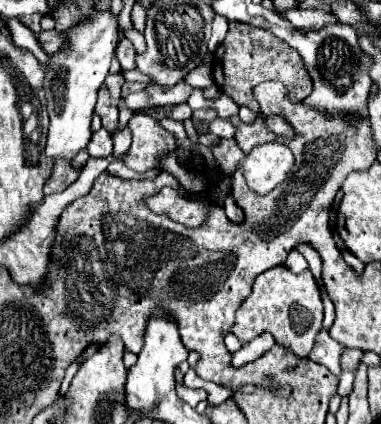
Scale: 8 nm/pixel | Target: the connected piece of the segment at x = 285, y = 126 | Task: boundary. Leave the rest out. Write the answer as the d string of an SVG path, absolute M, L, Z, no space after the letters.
M270 116L270 118L268 118L268 126L270 126L270 130L272 130L274 134L288 136L288 138L292 138L292 136L294 136L294 130L292 130L292 126L290 126L286 120L278 118L278 116Z

